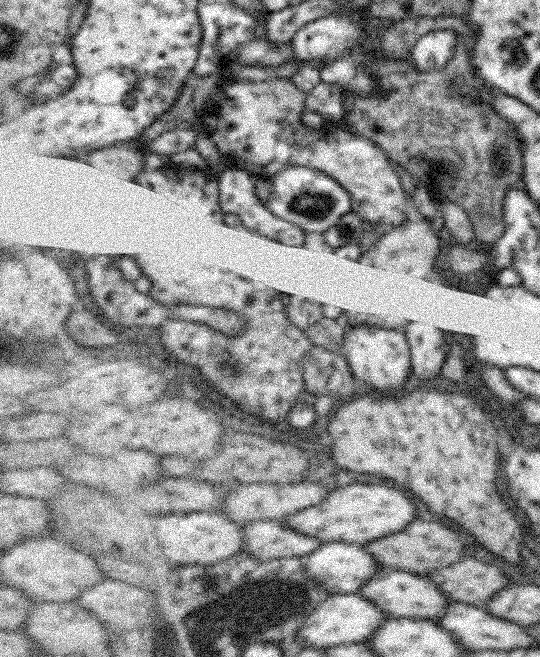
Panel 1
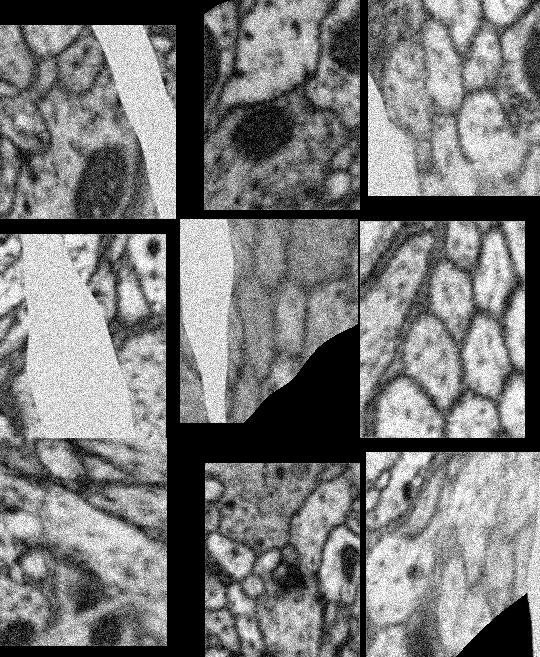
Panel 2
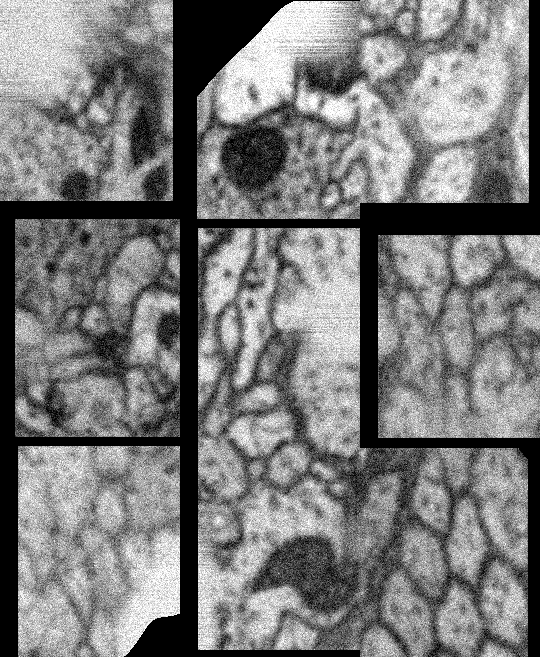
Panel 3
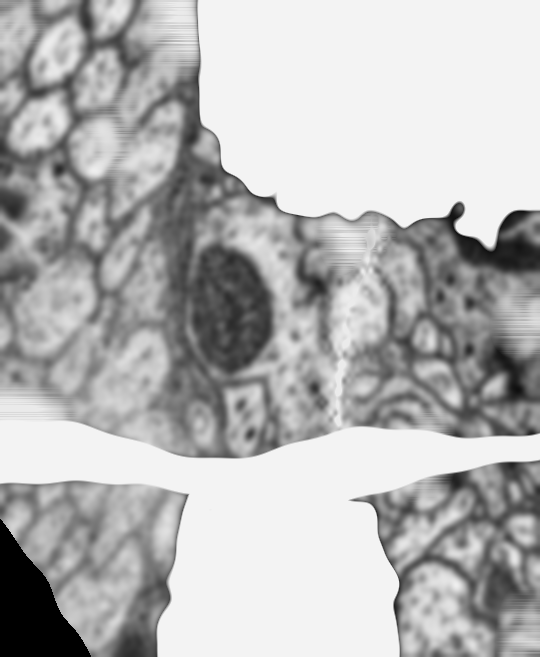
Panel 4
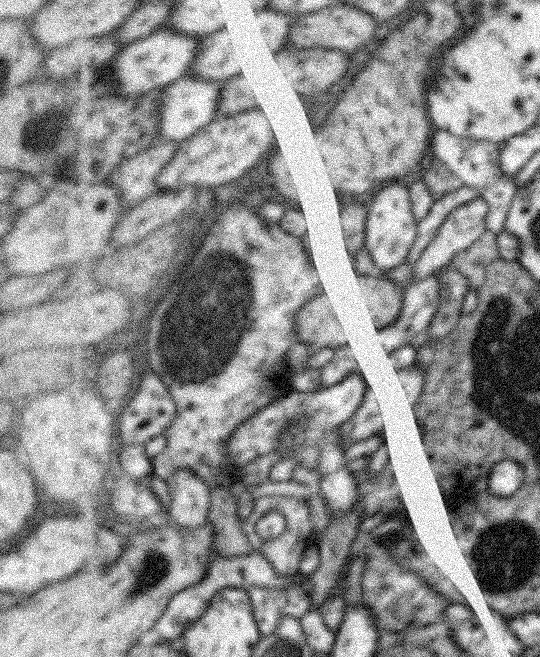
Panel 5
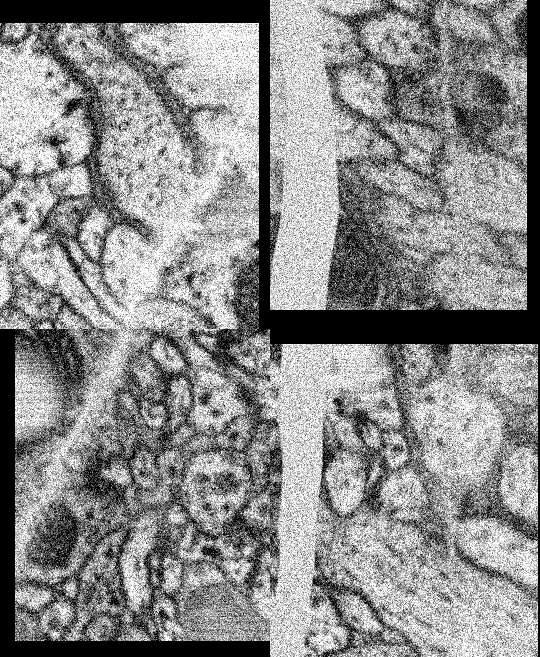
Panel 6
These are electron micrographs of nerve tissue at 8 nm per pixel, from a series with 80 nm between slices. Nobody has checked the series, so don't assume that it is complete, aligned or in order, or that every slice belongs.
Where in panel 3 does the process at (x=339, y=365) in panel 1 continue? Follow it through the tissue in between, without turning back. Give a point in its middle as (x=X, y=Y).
(x=292, y=461)

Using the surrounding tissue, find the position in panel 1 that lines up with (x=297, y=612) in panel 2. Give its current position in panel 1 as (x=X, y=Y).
(x=267, y=134)

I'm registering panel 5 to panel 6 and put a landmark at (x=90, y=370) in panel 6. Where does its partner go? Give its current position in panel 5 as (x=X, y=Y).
(x=460, y=357)

